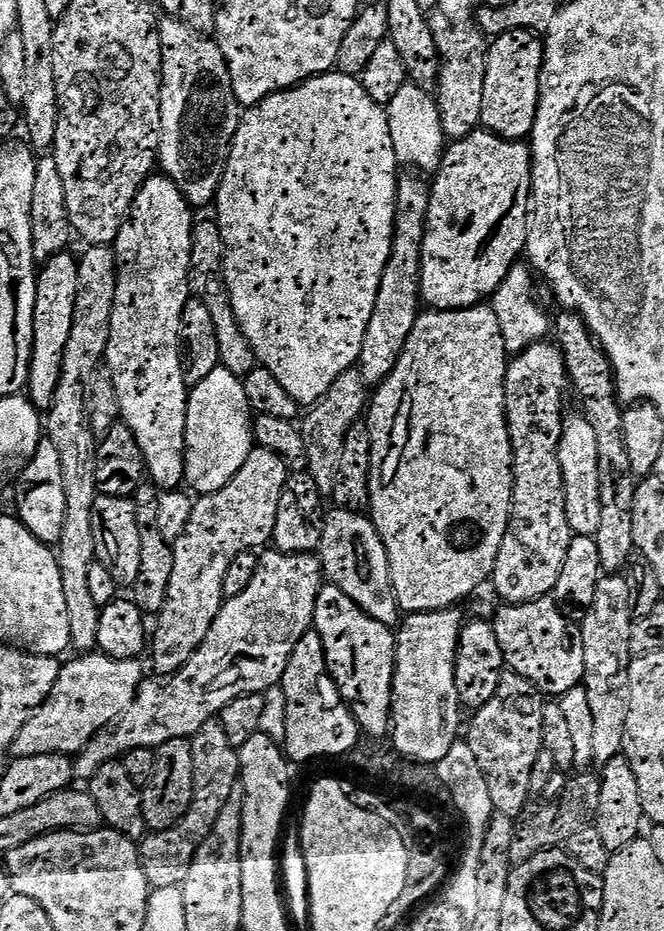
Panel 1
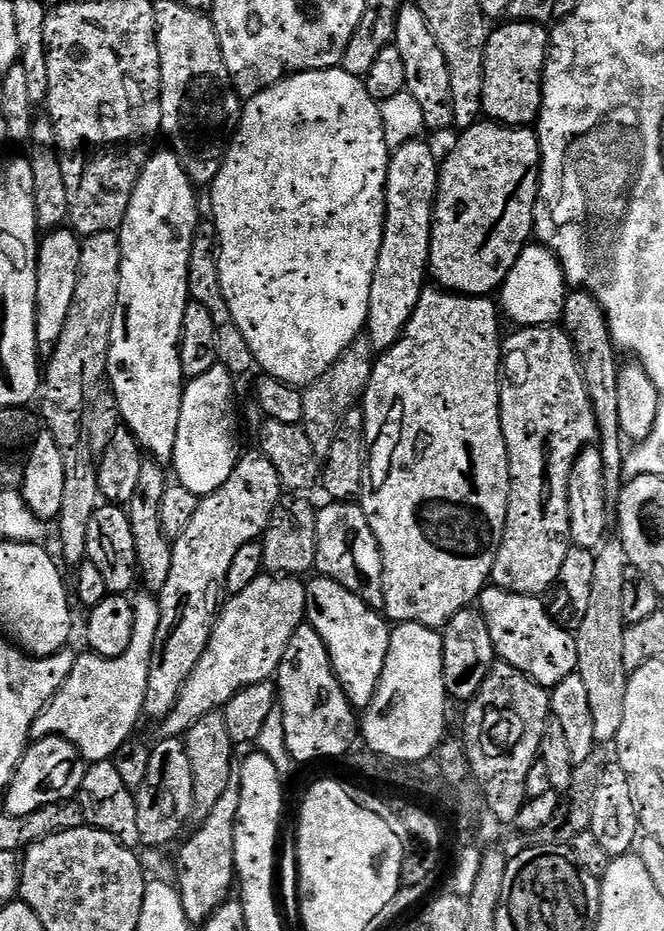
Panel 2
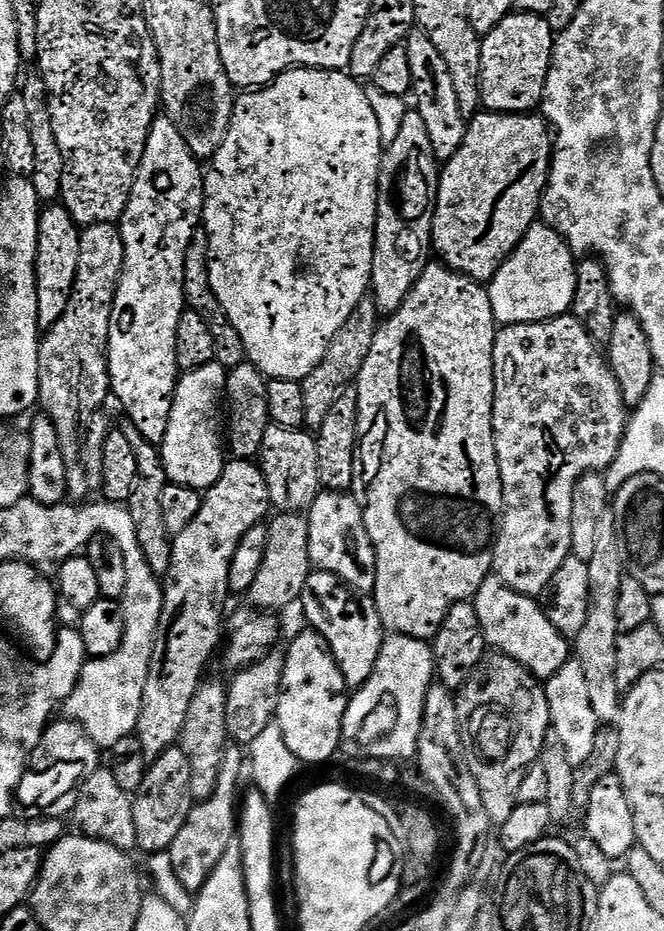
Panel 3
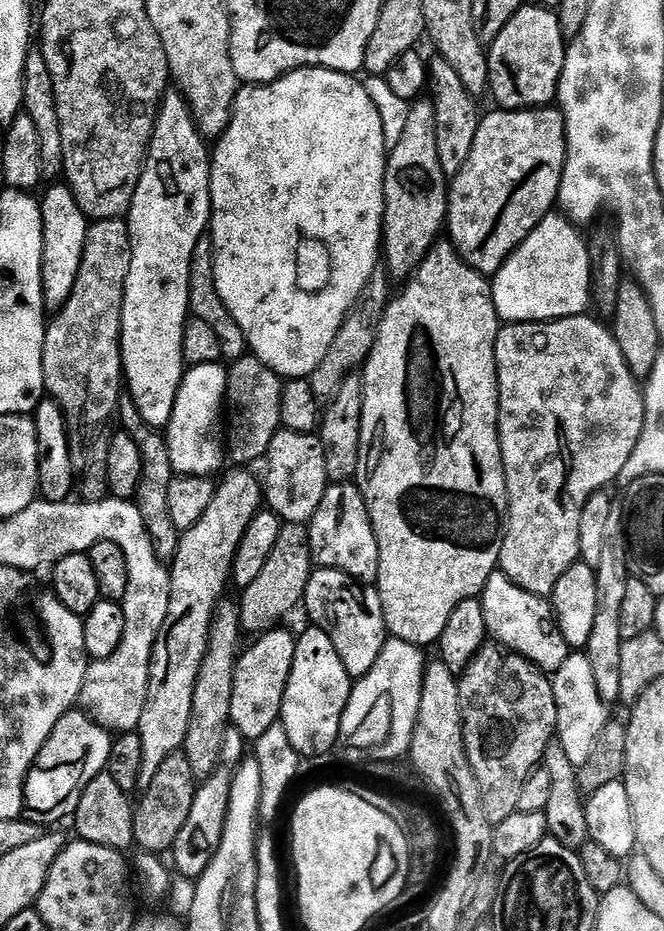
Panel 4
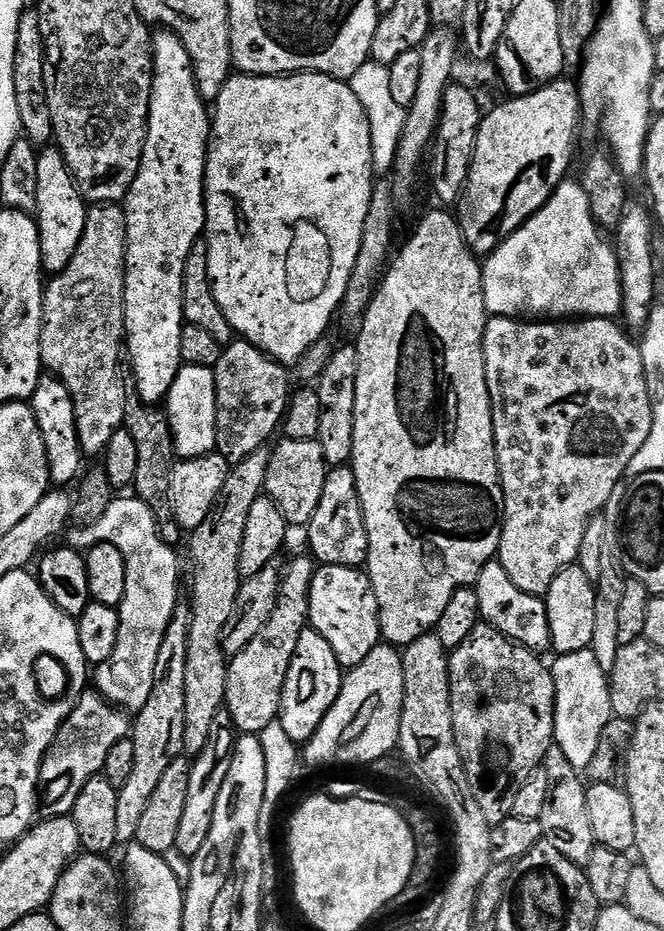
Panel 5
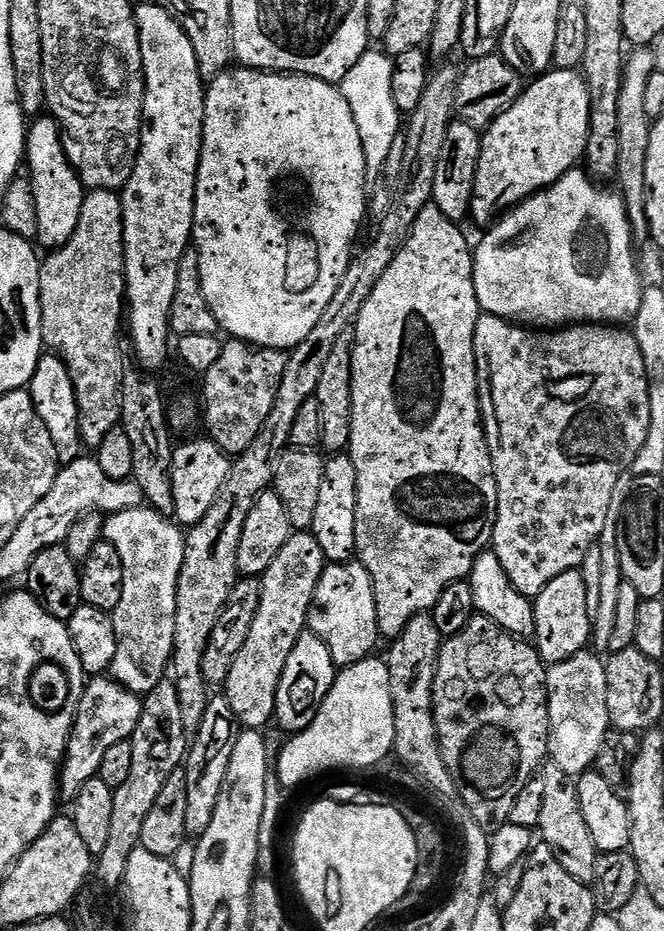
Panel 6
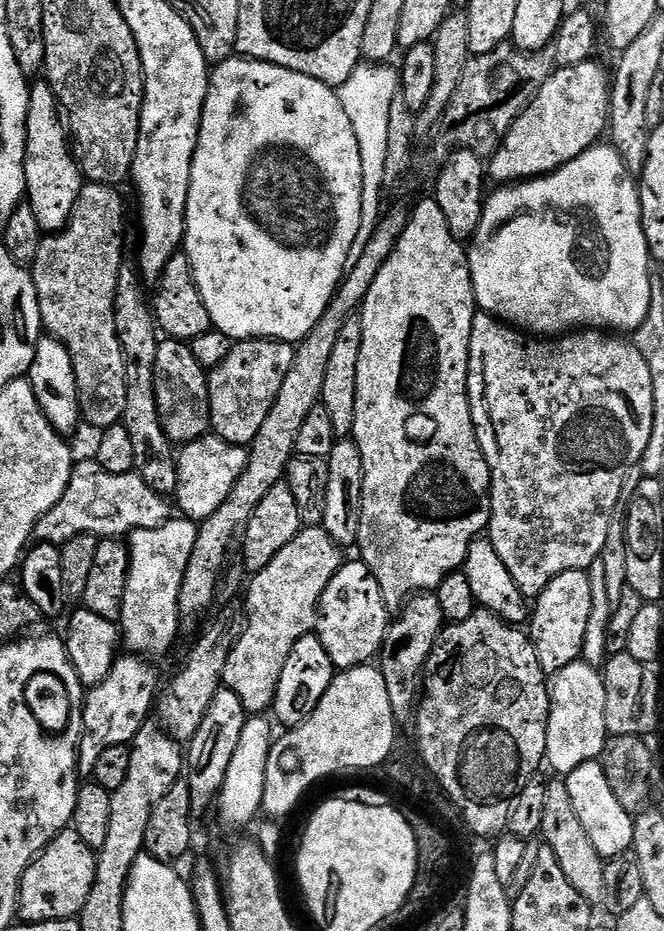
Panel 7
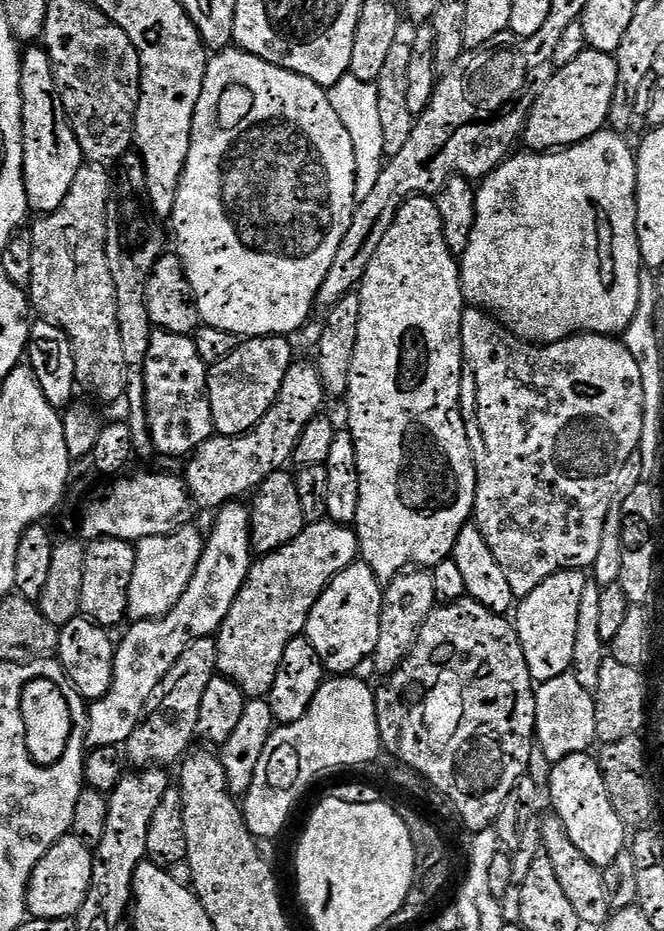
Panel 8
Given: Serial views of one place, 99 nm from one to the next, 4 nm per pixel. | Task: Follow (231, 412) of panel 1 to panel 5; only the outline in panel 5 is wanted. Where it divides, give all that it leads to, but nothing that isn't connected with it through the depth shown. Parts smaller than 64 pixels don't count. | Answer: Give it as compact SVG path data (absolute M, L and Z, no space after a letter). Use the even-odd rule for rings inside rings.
M184 364L170 386L166 401L168 424L172 428L172 446L181 460L208 456L216 451L216 374L206 366Z

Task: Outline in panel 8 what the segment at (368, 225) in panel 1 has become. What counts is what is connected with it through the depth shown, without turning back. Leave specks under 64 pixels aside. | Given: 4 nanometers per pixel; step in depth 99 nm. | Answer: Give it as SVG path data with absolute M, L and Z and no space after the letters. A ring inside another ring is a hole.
M232 46L220 50L209 59L208 69L202 82L202 94L194 110L190 154L186 158L184 177L180 180L178 198L170 217L176 231L175 255L179 256L186 270L186 278L192 287L200 319L209 328L226 330L241 338L253 336L291 337L308 320L312 308L317 303L319 288L334 265L342 240L350 228L352 216L356 212L356 155L354 142L350 142L350 130L342 126L342 118L334 110L328 92L310 78L294 74L285 68L274 66L249 52L242 52Z

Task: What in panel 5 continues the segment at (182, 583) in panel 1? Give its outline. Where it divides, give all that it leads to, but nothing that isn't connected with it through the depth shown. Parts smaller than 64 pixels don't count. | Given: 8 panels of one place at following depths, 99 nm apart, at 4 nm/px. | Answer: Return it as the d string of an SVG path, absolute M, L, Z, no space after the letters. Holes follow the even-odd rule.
M177 607L172 615L166 634L162 638L162 650L158 650L158 666L154 666L154 690L142 710L135 713L130 728L130 739L134 742L134 770L126 786L118 789L118 814L116 824L117 841L132 842L136 839L138 821L158 786L166 766L174 762L184 751L184 711L186 710L186 650L188 649L188 621L190 612L187 607Z

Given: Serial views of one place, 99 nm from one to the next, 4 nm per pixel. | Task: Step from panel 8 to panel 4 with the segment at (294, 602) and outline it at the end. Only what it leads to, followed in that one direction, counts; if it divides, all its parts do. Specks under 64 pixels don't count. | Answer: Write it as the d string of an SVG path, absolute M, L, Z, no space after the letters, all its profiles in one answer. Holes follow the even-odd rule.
M284 626L257 635L253 640L256 641L249 648L247 645L236 657L234 690L230 693L231 727L238 729L248 742L262 738L262 734L279 721L296 649L296 636L288 633Z

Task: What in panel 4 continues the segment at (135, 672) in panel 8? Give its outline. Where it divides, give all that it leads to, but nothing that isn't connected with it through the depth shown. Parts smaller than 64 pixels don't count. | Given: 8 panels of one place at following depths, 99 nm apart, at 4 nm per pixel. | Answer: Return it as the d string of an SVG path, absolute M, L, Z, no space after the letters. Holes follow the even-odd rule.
M73 710L60 719L58 726L50 730L50 738L46 738L42 750L38 750L38 758L24 783L24 807L33 812L30 816L33 824L56 826L67 816L75 817L82 790L108 767L113 739L113 733L83 710Z

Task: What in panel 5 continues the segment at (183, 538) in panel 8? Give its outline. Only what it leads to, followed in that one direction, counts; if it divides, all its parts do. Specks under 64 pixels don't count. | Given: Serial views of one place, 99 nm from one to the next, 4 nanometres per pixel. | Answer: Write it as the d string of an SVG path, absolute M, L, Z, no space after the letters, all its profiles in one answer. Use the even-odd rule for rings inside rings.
M139 498L132 500L113 499L112 504L88 528L73 527L72 536L76 540L88 540L87 542L99 542L118 546L122 558L126 558L126 594L122 594L122 602L118 609L120 621L118 622L118 646L114 646L114 654L106 662L95 665L94 688L109 704L115 704L117 708L135 714L146 706L150 698L150 690L154 690L154 666L158 666L158 650L162 650L162 638L172 621L172 615L176 613L180 596L180 560L176 557L177 549L160 536L156 525L156 519Z

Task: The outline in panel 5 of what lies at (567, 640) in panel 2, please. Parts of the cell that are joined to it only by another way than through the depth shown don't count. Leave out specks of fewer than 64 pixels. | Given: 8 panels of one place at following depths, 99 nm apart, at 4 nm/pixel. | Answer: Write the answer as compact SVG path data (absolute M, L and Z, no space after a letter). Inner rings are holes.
M499 559L490 560L478 574L474 585L478 594L480 619L501 634L521 644L523 648L533 650L547 649L552 643L550 624L548 622L548 605L541 597L526 594L526 590L518 590L514 582L510 582L510 574L501 566Z

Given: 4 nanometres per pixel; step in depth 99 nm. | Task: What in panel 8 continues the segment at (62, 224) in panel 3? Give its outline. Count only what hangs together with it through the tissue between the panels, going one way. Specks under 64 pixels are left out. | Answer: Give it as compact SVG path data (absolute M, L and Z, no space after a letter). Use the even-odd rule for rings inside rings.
M28 46L20 57L20 89L22 90L22 122L24 123L24 185L29 209L36 214L54 212L66 202L70 188L74 186L74 178L78 178L78 170L86 161L78 146L78 138L72 129L68 115L64 113L64 103L60 100L60 92L56 89L54 70L47 52L40 46Z

